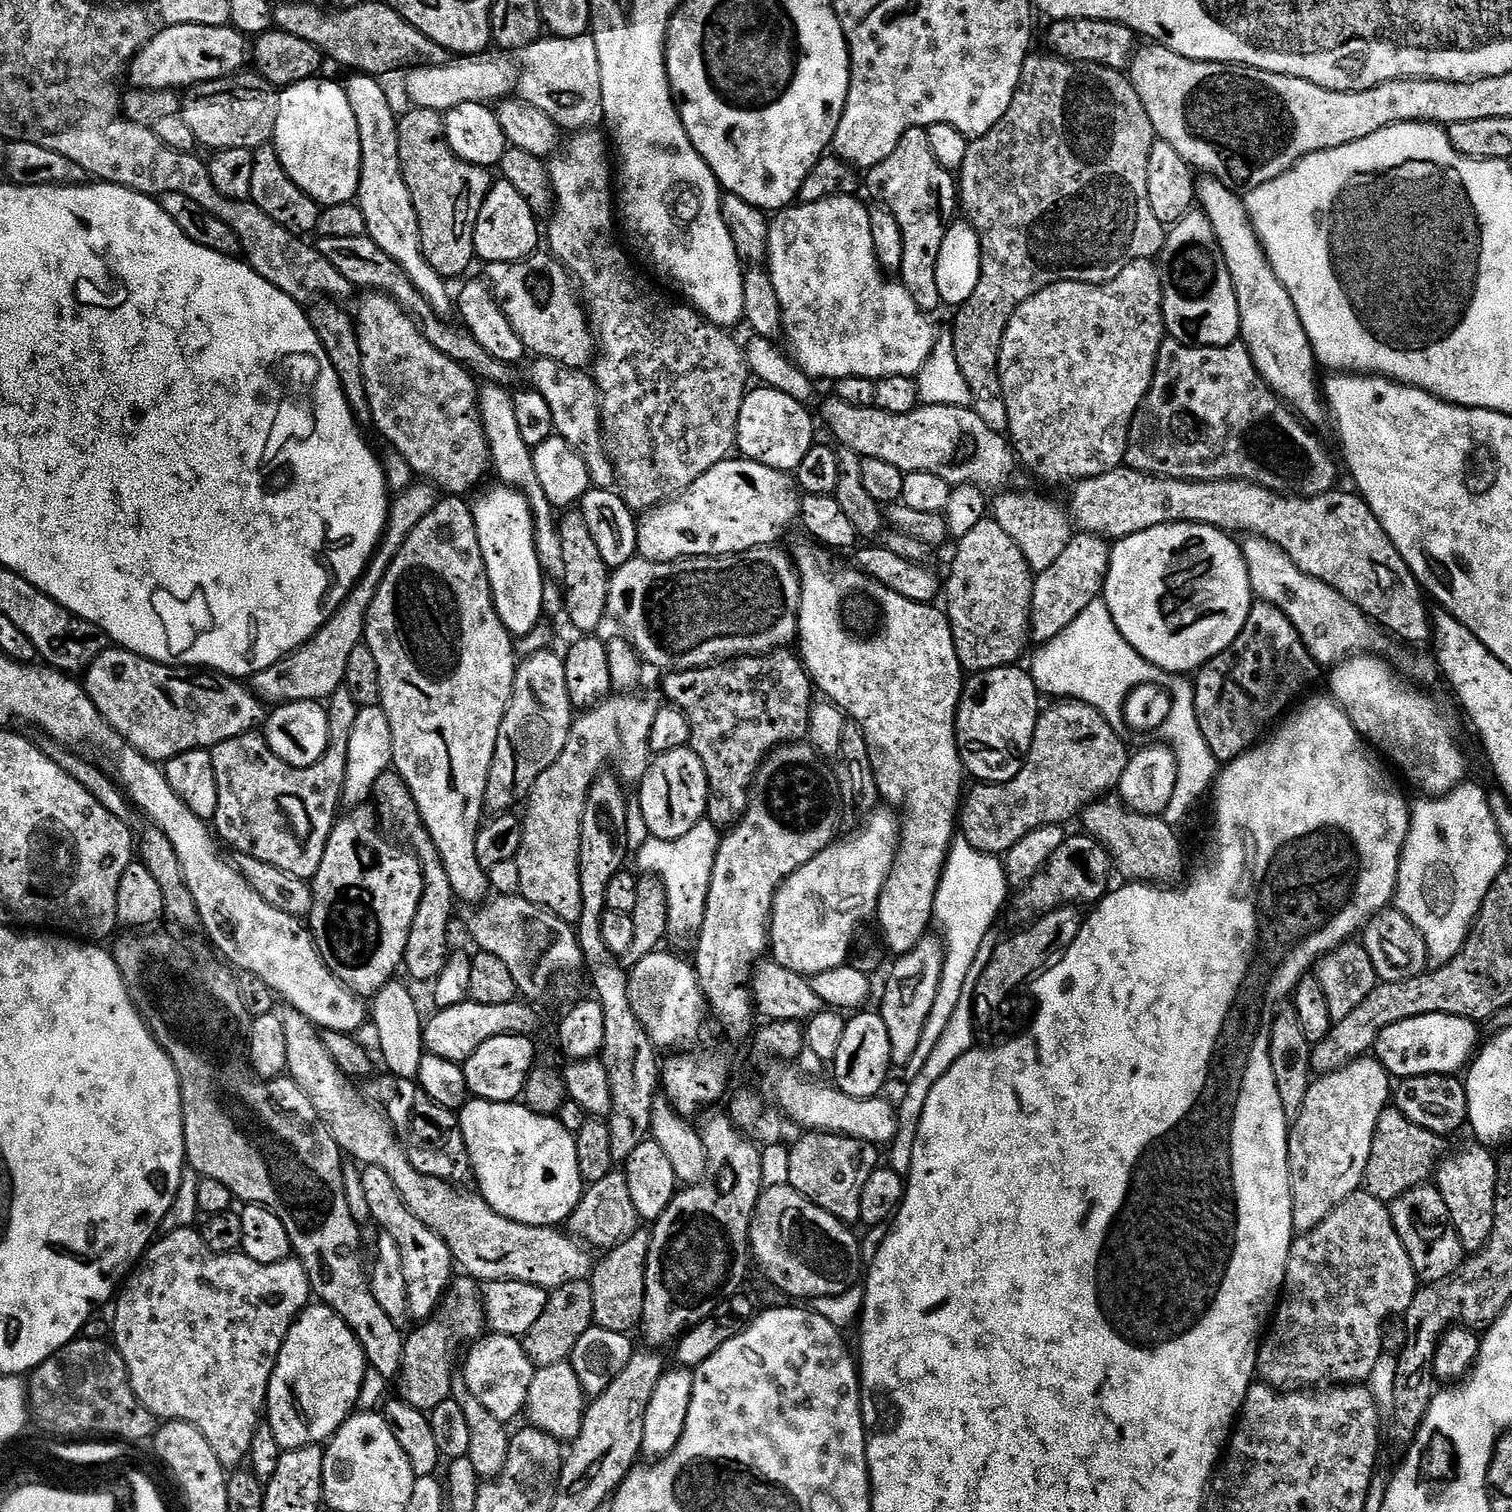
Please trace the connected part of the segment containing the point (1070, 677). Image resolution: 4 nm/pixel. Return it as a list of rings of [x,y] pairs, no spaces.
[[[1103,599],[1090,602],[1090,606],[1086,606],[1086,610],[1082,610],[1082,614],[1078,614],[1078,618],[1074,618],[1074,622],[1070,622],[1070,626],[1066,630],[1062,630],[1062,634],[1058,634],[1058,638],[1043,645],[1041,652],[1044,653],[1041,654],[1040,661],[1036,664],[1037,669],[1035,668],[1038,676],[1038,671],[1040,671],[1041,677],[1039,676],[1039,679],[1041,681],[1044,679],[1054,691],[1061,692],[1061,697],[1084,700],[1101,710],[1123,709],[1126,701],[1131,697],[1132,690],[1139,688],[1150,676],[1148,673],[1149,661],[1144,659],[1143,654],[1136,649],[1135,644],[1125,636],[1124,631],[1116,624],[1112,611]]]

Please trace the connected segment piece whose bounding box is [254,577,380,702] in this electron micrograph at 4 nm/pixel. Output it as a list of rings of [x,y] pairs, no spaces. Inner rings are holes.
[[[363,577],[352,587],[352,592],[340,604],[338,611],[330,617],[295,652],[285,656],[274,666],[270,666],[264,672],[257,672],[254,676],[254,688],[261,697],[276,701],[290,700],[318,700],[323,701],[338,690],[340,684],[349,679],[348,663],[364,636],[364,623],[369,623],[370,613],[377,603],[380,589],[376,586],[376,580],[365,580]]]

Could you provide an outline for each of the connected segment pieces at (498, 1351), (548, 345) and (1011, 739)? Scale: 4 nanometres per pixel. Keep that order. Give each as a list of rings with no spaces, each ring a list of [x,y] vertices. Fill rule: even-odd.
[[[512,1334],[485,1335],[471,1345],[462,1366],[462,1380],[464,1376],[467,1391],[505,1422],[511,1422],[519,1412],[521,1415],[525,1411],[534,1371],[534,1361],[528,1355],[527,1347],[516,1340],[519,1339]]]
[[[540,250],[521,261],[499,261],[491,268],[494,268],[490,272],[493,293],[529,353],[582,369],[593,363],[598,342],[582,303],[578,282],[551,251]],[[542,274],[560,274],[564,286],[554,284]]]
[[[1005,666],[985,668],[967,677],[960,709],[956,711],[956,734],[967,751],[969,748],[982,763],[992,768],[1011,760],[1019,761],[1032,746],[1042,707],[1036,693],[1037,681],[1029,672],[1023,672],[1020,666]]]

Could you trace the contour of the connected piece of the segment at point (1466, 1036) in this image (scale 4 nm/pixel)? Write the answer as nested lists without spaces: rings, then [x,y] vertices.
[[[1430,1012],[1421,1016],[1406,1018],[1384,1031],[1382,1044],[1385,1044],[1400,1060],[1416,1060],[1420,1072],[1459,1073],[1460,1067],[1467,1065],[1477,1055],[1481,1043],[1477,1021],[1471,1016],[1459,1016],[1454,1012]]]

